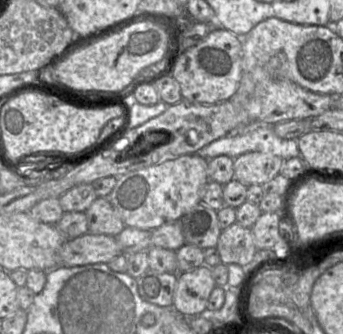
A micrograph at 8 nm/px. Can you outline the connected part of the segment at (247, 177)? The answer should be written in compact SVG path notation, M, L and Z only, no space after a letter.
M271 153L241 154L233 160L234 179L246 186L262 185L280 173L283 161Z

